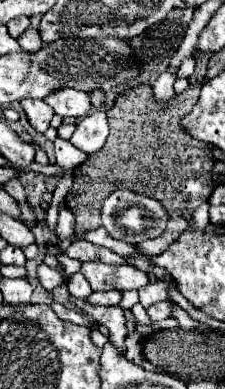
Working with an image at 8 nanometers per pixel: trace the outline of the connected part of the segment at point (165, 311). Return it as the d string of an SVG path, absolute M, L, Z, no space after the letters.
M165 300L165 302L157 302L155 306L149 306L147 308L147 314L151 320L163 320L163 318L169 318L169 312L171 312L171 300Z

